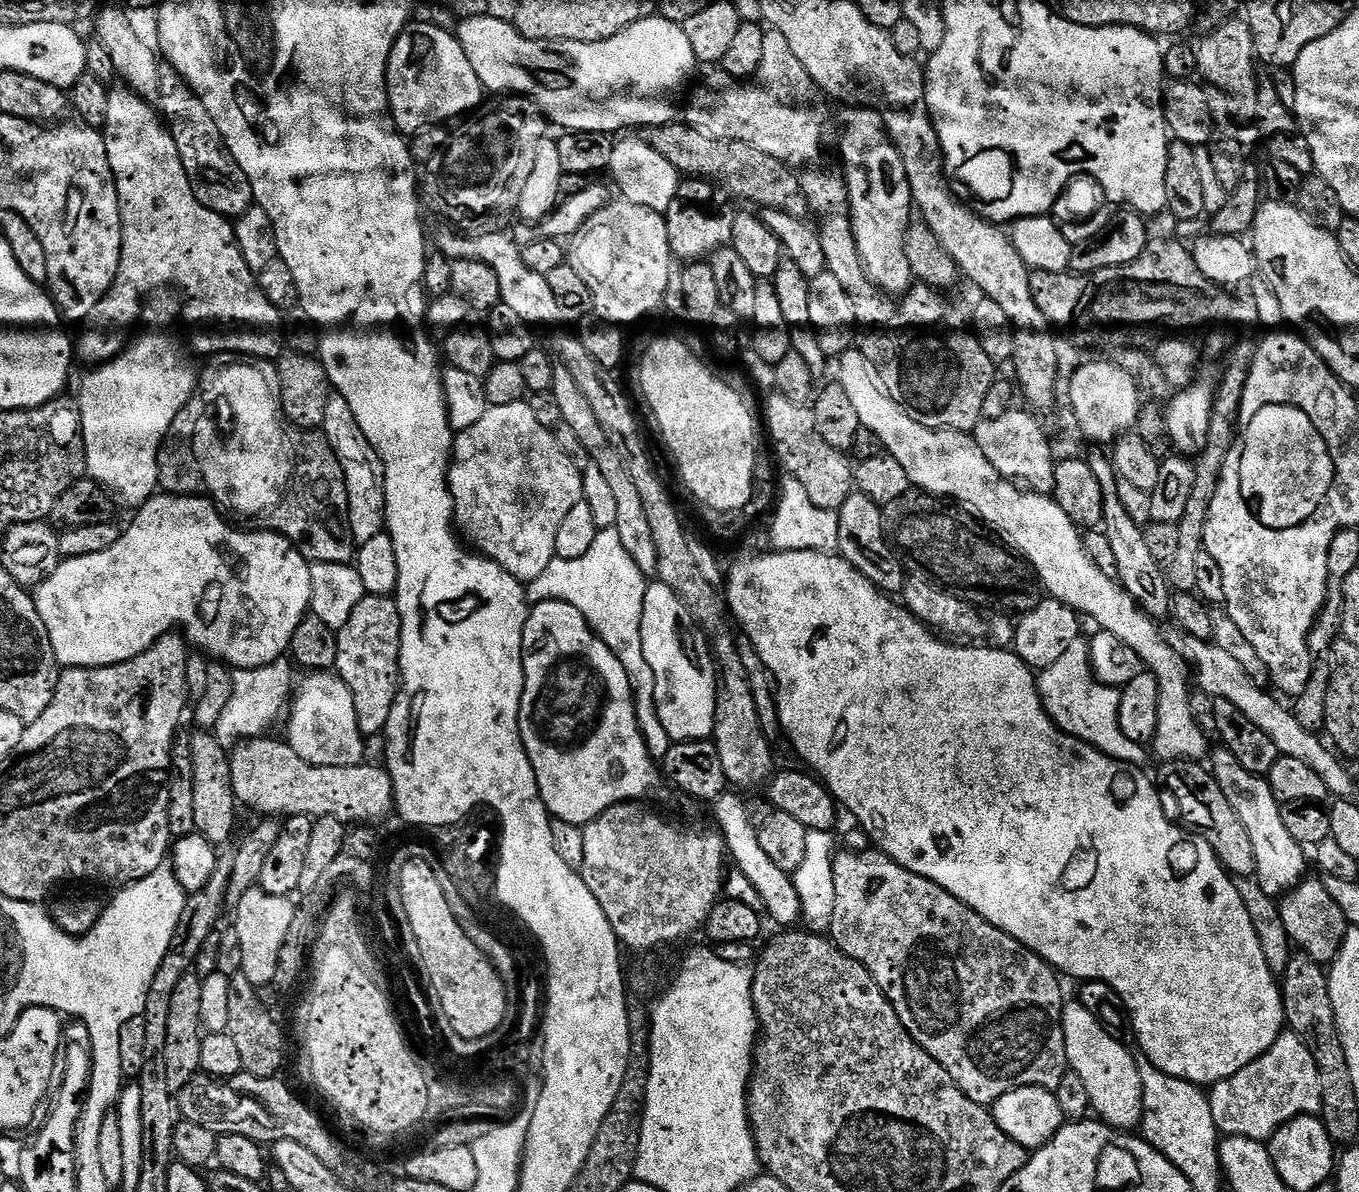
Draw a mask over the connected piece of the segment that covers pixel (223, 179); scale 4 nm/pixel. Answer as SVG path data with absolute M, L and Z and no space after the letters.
M166 62L161 63L158 74L158 111L174 138L174 146L178 146L182 166L186 166L186 174L198 202L229 218L238 217L253 207L248 176L228 153L218 126L214 126L214 118L210 118L210 110L202 106L202 98L194 94L182 74L178 74L178 70L174 70Z

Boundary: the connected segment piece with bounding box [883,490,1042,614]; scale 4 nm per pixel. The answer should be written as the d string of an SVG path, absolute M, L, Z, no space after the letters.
M909 490L906 494L902 494L902 498L898 498L898 502L890 502L883 505L884 510L884 530L888 534L888 542L892 545L897 556L900 557L900 563L903 564L905 573L908 576L917 576L939 588L944 588L947 592L952 592L958 598L962 598L966 602L975 604L981 610L987 608L996 608L992 610L999 610L1004 614L1023 614L1034 610L1034 606L1038 606L1042 599L1042 585L1035 572L1032 571L1027 560L1023 556L1017 554L1013 549L1009 548L987 524L976 519L971 512L965 510L960 506L953 506L951 503L945 502L939 496L930 496L926 492L919 490Z

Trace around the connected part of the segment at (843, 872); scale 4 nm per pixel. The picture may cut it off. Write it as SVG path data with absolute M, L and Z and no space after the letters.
M851 850L837 851L832 857L832 869L834 870L834 914L830 939L837 948L842 949L847 956L854 958L864 969L872 975L874 982L882 990L882 994L894 1006L902 1026L954 1078L961 1090L974 1102L991 1106L996 1103L1002 1094L1006 1094L1015 1088L1051 1088L1055 1090L1065 1072L1069 1071L1066 1058L1066 1038L1062 1034L1062 1010L1066 1003L1064 992L1060 989L1061 977L1055 968L1052 968L1041 956L1028 951L1014 938L1010 938L1002 930L995 928L990 922L986 922L974 909L968 908L954 894L942 890L934 882L898 866L898 862L891 860L886 853L879 850L865 850L853 852Z

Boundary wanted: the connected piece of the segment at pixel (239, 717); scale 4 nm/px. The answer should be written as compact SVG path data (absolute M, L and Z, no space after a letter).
M281 658L270 662L266 666L257 668L238 668L232 672L232 683L230 685L230 702L226 702L226 710L222 710L222 718L218 718L214 734L225 746L235 746L245 740L260 738L276 719L285 711L290 697L294 692L294 680L292 684L292 668L294 664L291 659Z

